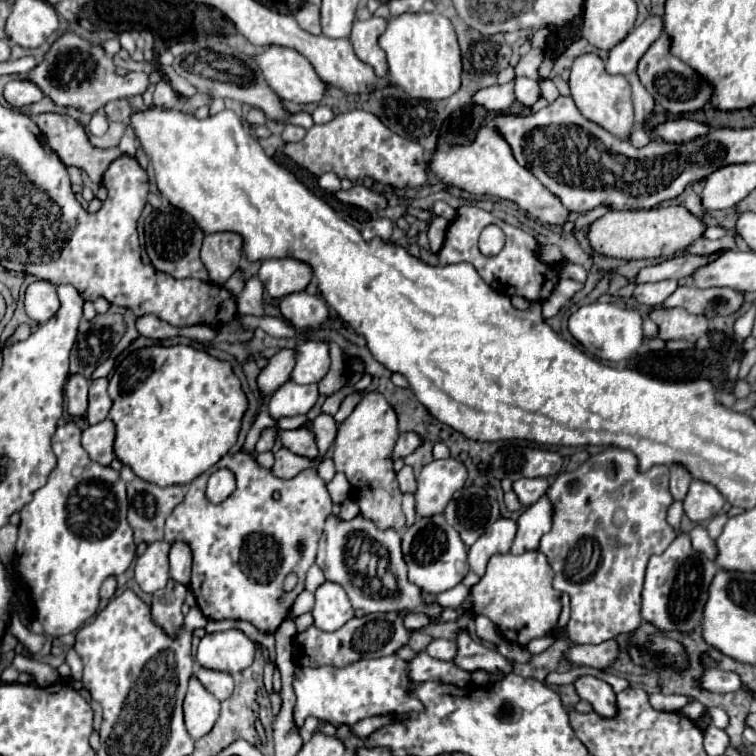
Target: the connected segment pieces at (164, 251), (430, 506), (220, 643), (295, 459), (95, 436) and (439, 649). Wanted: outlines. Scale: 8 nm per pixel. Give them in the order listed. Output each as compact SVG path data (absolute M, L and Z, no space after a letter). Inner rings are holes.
M163 201L159 209L153 209L151 215L145 219L147 255L157 271L167 273L175 279L187 279L187 277L201 279L201 281L207 279L207 269L199 259L199 247L201 247L203 235L205 233L197 227L197 223L187 213L181 213L177 207L173 207L167 201Z
M449 457L441 461L431 461L423 467L417 477L415 509L419 517L433 517L443 513L451 495L465 485L467 469L461 461Z
M243 631L209 633L197 647L197 663L205 669L239 673L253 663L257 645Z
M283 447L283 449L279 449L275 453L275 463L271 467L271 473L275 477L291 479L291 477L295 477L299 471L303 471L307 467L317 467L317 463L319 463L319 459L315 459L315 463L311 463L309 459L303 459L303 457L295 455L295 453L291 453L291 451L287 451Z
M105 419L97 425L89 425L83 431L81 445L85 453L99 465L109 465L113 461L113 441L115 441L115 425L111 419Z
M433 639L427 649L425 649L433 659L441 659L441 661L451 661L455 657L455 643L447 641L447 639Z

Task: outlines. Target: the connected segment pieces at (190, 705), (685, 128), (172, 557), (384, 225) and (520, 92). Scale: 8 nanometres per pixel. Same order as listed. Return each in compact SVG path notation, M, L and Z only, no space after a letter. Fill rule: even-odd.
M191 677L185 697L185 725L189 735L197 741L211 731L219 717L219 701L211 695L197 677Z
M675 119L665 121L653 129L653 135L657 139L669 141L669 143L687 143L687 139L695 139L699 135L705 135L709 129L703 123L691 121L691 119Z
M173 543L171 553L169 553L169 561L171 561L171 579L189 585L191 579L191 549L185 543Z
M381 217L381 219L371 219L371 221L367 221L361 233L363 233L363 237L369 241L369 239L373 239L373 237L389 239L389 237L391 237L391 231L393 231L391 219Z
M515 77L515 97L521 105L531 107L541 97L539 83L529 77Z

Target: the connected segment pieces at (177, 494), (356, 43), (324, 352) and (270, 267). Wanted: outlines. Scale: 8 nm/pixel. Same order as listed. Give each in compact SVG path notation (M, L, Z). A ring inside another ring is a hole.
M121 467L121 479L127 483L127 499L129 499L129 513L127 513L127 521L133 529L135 535L135 543L155 543L155 541L163 541L163 525L165 519L171 515L173 507L179 505L183 501L183 487L179 485L171 485L171 487L159 487L155 483L147 483L143 479L139 479L129 467Z
M373 15L367 21L355 21L351 35L349 35L355 55L363 63L371 65L377 75L383 75L383 77L387 75L387 59L383 55L383 49L377 43L377 39L385 31L385 27L387 27L387 21Z
M307 341L297 345L293 351L295 351L295 367L291 373L291 381L307 385L307 383L319 383L327 375L331 367L327 343Z
M289 257L263 261L259 269L259 279L273 299L283 299L289 293L303 291L311 277L313 271L307 267L307 263L299 263L297 259Z

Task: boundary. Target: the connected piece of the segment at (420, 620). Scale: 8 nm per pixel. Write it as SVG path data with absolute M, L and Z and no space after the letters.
M407 615L403 619L403 625L413 631L413 629L421 629L421 627L429 625L429 619L427 619L427 615Z

